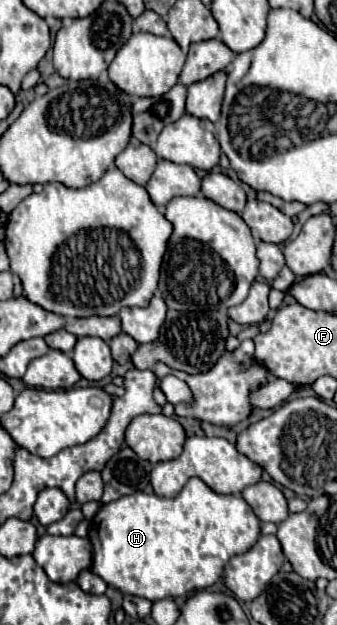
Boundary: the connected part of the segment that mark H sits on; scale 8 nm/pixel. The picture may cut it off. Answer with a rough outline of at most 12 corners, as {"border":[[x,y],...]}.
{"border":[[193,477],[93,517],[91,571],[149,601],[217,583],[261,521]]}

